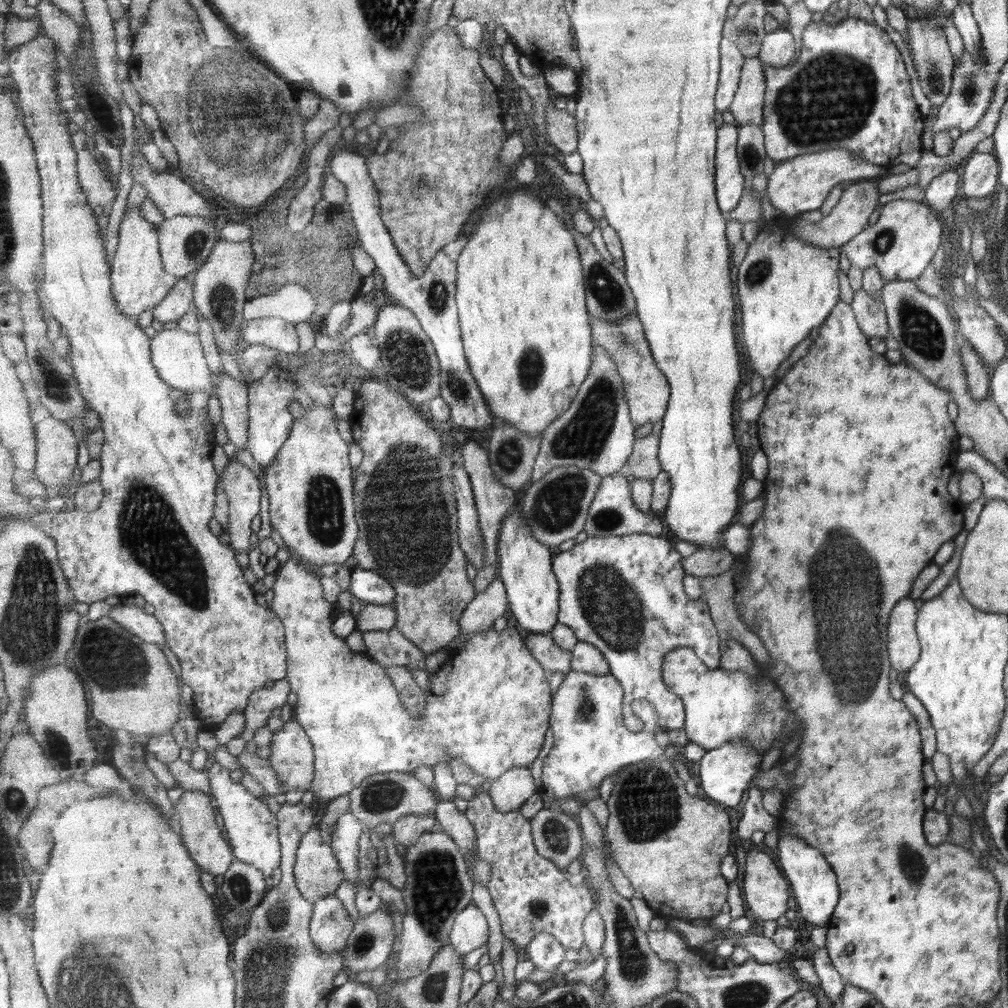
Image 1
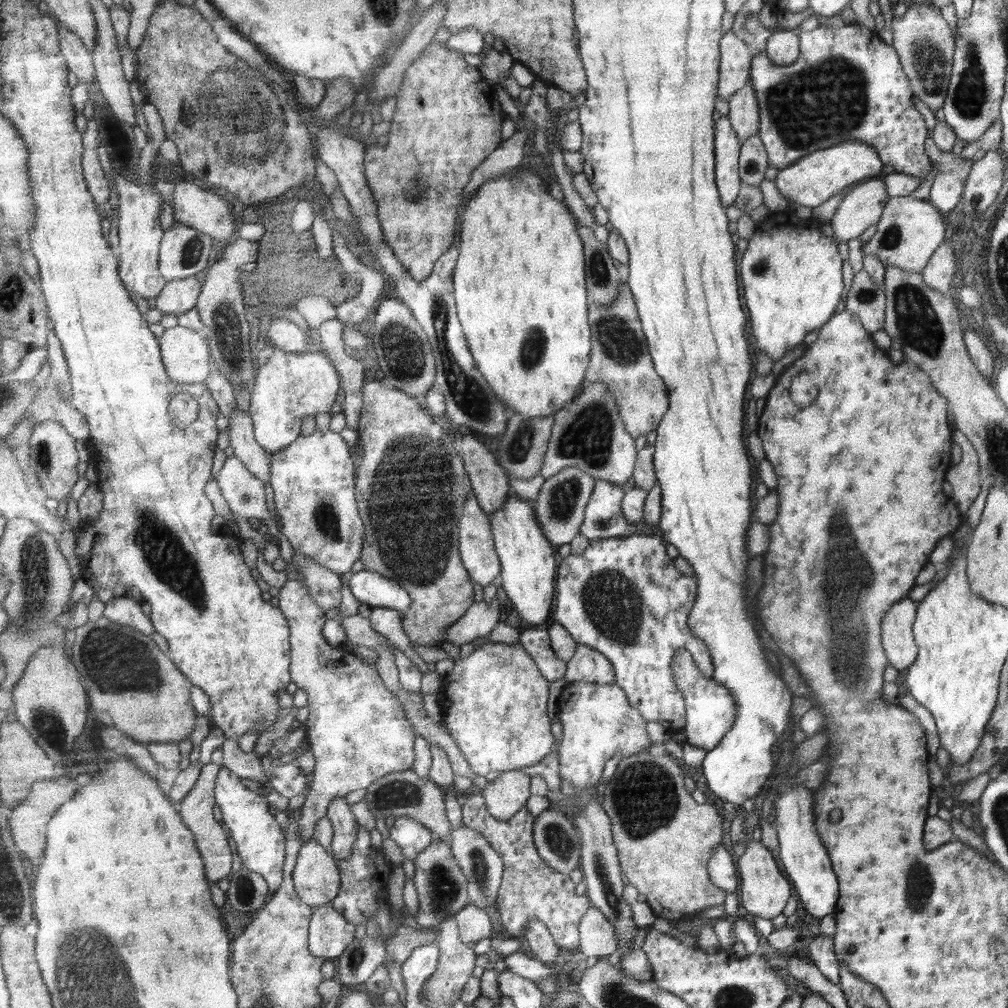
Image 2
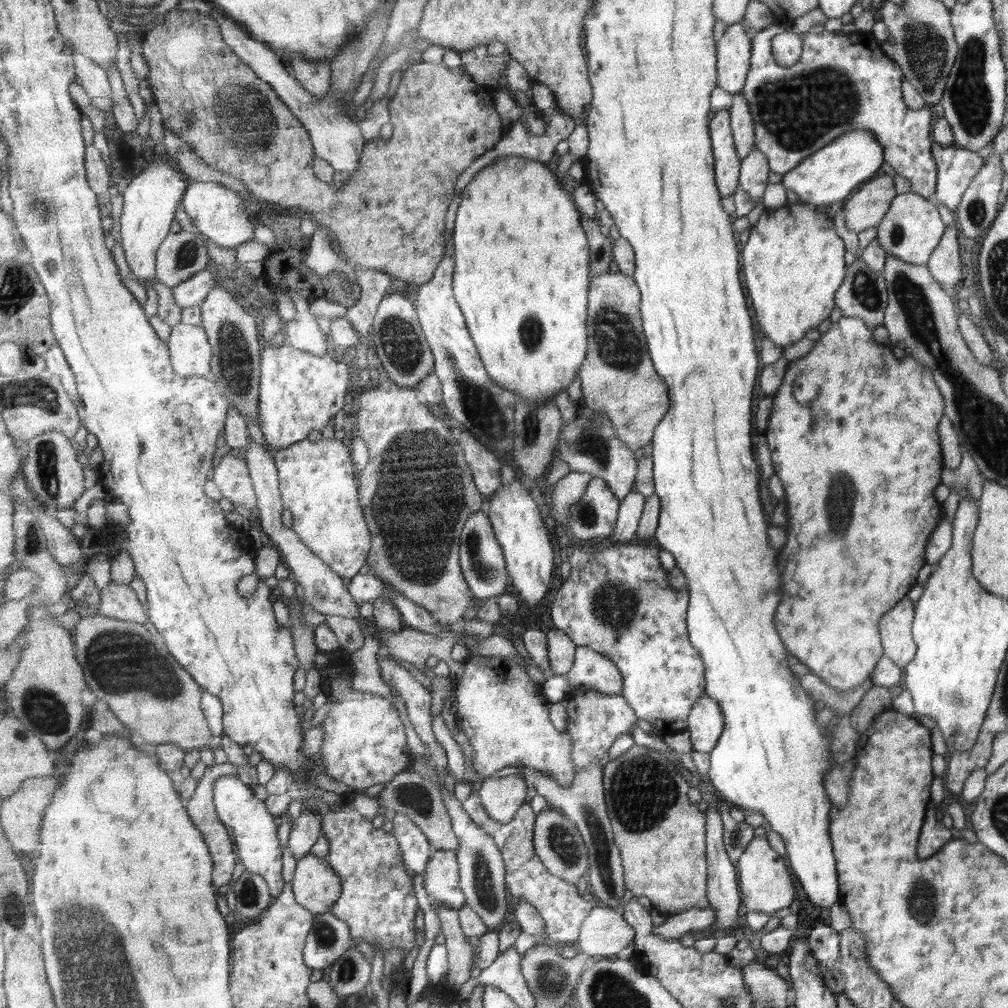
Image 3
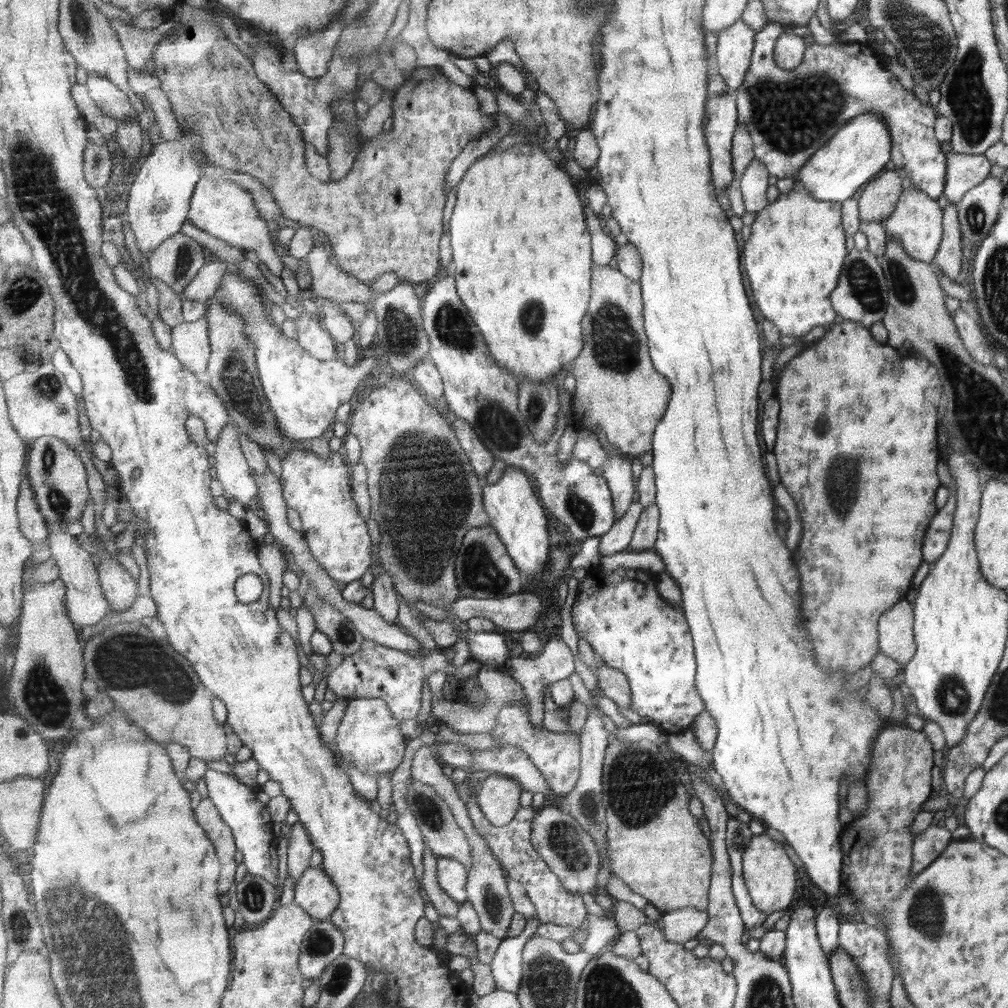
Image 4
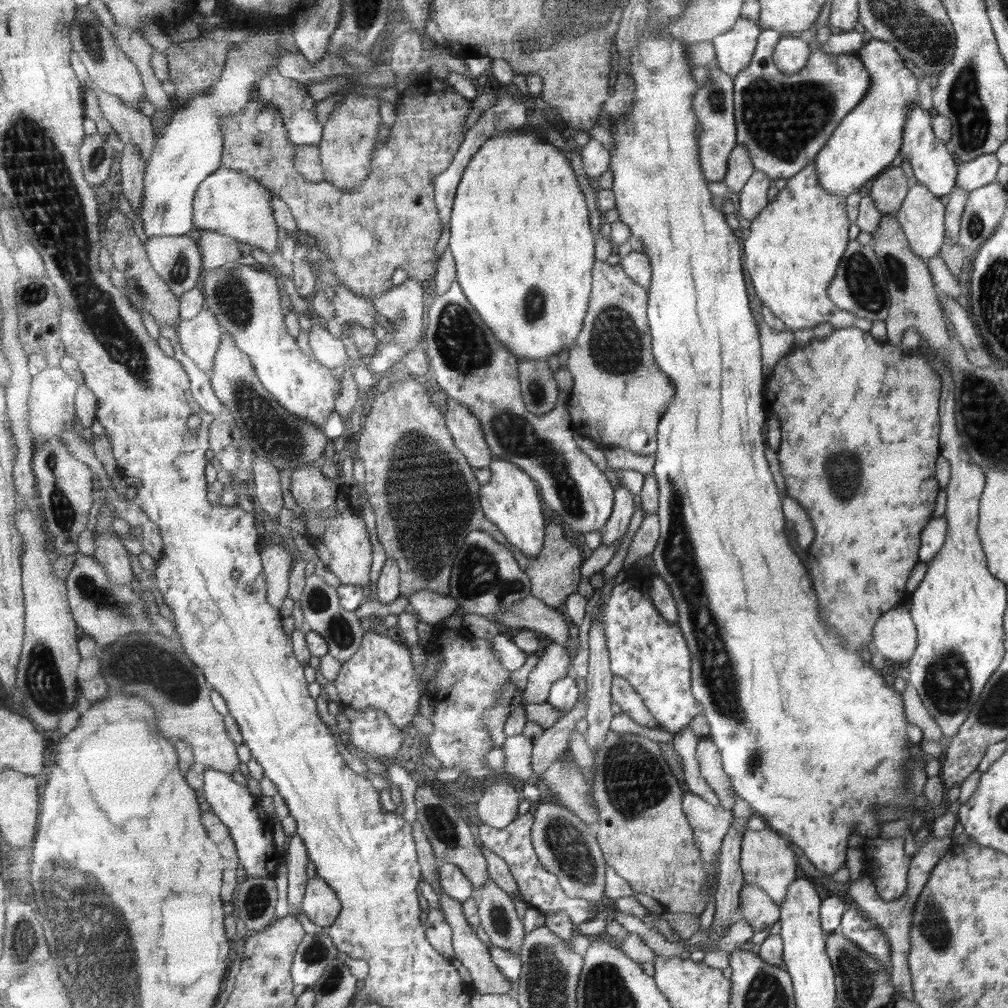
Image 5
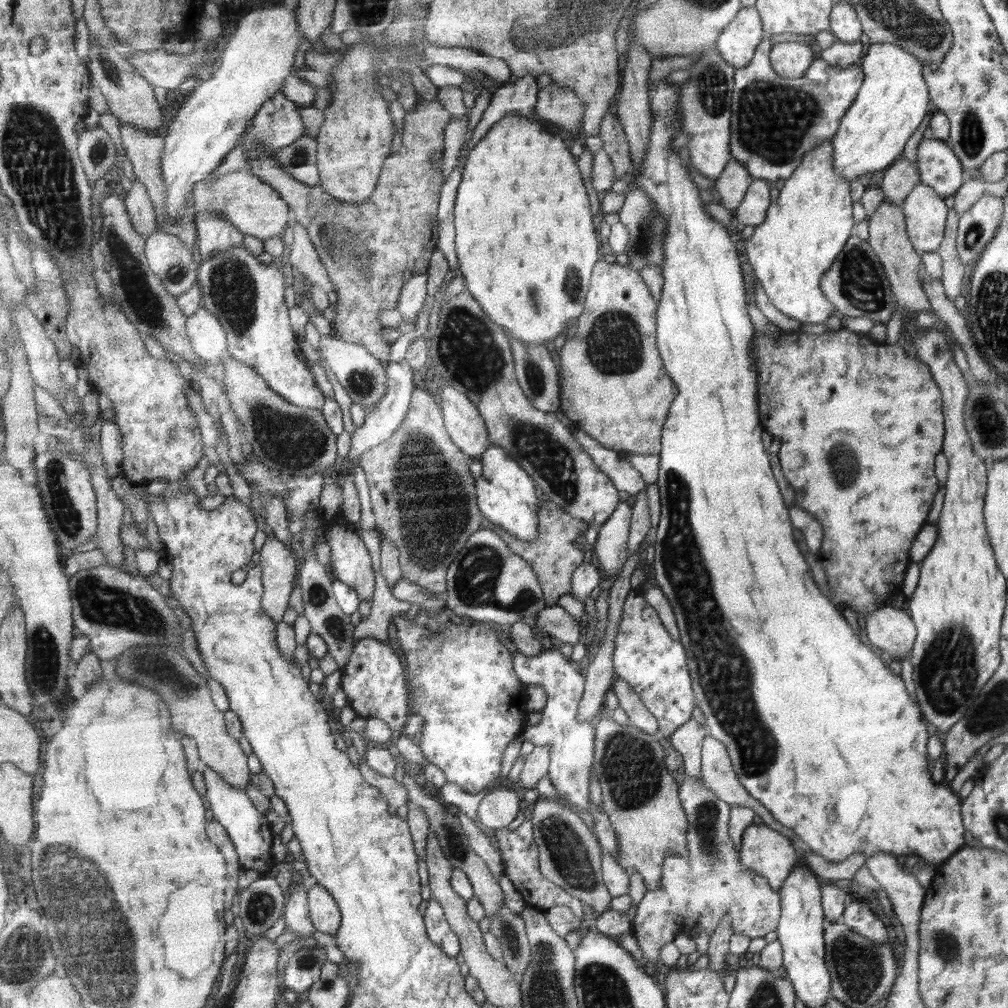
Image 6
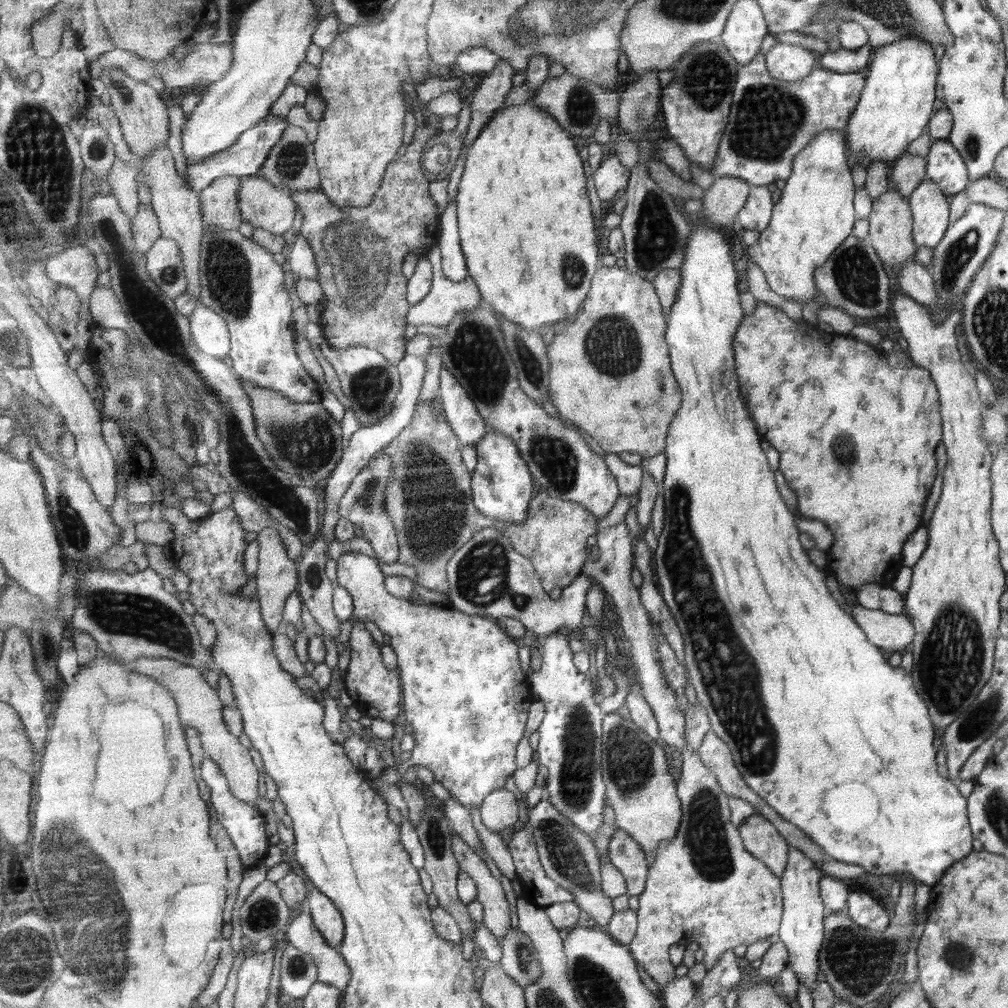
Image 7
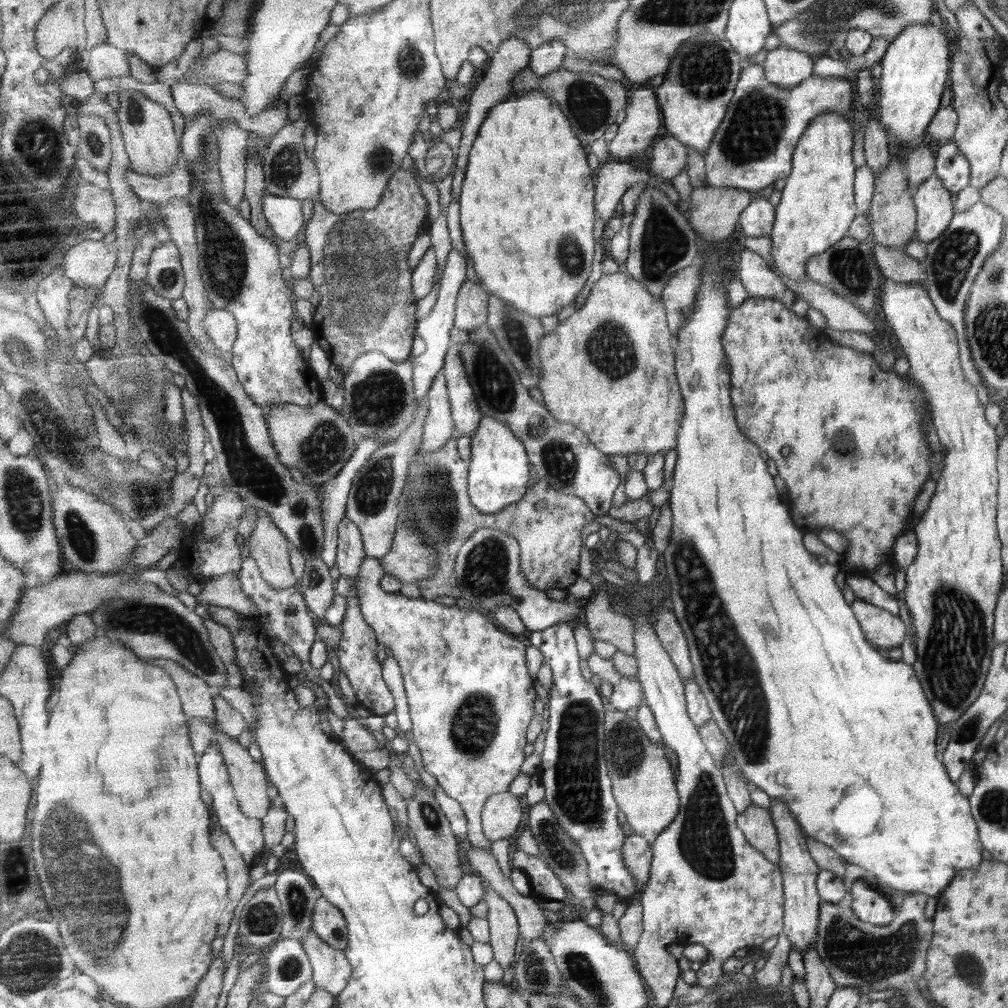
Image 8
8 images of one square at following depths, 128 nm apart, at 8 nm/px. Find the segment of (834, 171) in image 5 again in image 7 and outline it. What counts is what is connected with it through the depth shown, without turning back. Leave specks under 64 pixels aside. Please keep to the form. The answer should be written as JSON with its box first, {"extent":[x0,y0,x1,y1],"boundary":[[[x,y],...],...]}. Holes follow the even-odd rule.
{"extent":[843,38,937,163],"boundary":[[[918,38],[901,39],[872,49],[871,60],[863,72],[863,88],[843,130],[850,163],[893,160],[905,152],[911,140],[921,136],[936,99],[937,67],[931,45]]]}

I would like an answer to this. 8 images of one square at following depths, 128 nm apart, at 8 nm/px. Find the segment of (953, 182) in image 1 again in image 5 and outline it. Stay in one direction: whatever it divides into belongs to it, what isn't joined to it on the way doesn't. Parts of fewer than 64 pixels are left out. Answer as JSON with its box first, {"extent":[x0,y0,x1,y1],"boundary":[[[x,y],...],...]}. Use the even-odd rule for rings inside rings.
{"extent":[955,154,998,191],"boundary":[[[980,154],[967,162],[957,161],[955,187],[972,191],[995,181],[998,160],[991,154]]]}

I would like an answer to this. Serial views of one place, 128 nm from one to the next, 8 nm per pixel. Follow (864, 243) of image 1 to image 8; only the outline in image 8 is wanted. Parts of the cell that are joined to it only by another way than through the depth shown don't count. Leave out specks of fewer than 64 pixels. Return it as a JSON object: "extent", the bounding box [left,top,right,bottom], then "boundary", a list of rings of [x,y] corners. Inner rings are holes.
{"extent":[911,174,954,242],"boundary":[[[933,174],[919,183],[911,195],[916,210],[915,238],[931,242],[945,230],[954,213],[950,192]]]}

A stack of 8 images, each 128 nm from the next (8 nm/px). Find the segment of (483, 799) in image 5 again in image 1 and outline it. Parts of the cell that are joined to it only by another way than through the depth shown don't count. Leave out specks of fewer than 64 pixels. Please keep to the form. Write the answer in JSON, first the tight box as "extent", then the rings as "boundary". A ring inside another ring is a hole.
{"extent":[488,767,538,813],"boundary":[[[515,767],[490,783],[488,794],[503,813],[520,811],[538,793],[530,767]]]}

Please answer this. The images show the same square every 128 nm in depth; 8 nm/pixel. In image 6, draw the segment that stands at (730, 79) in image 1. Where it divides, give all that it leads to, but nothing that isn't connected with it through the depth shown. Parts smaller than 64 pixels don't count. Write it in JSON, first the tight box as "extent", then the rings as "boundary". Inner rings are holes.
{"extent":[716,7,765,69],"boundary":[[[743,7],[735,18],[719,33],[716,51],[735,69],[747,66],[755,46],[765,35],[761,16],[754,7]]]}

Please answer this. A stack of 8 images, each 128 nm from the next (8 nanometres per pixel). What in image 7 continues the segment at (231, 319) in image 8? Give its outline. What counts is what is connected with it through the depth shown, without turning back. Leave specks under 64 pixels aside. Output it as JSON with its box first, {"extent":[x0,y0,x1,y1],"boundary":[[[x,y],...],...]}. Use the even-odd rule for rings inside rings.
{"extent":[190,303,231,360],"boundary":[[[199,303],[190,318],[191,334],[204,353],[228,360],[231,352],[231,334],[227,320],[215,310]]]}

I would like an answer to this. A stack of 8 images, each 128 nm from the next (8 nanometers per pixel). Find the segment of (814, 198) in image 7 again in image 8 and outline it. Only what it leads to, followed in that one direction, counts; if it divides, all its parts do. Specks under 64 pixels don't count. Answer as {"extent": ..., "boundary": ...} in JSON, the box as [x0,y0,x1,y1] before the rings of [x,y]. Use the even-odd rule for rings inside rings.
{"extent":[769,113,857,281],"boundary":[[[827,113],[812,118],[803,129],[795,143],[792,155],[790,173],[784,178],[784,187],[780,190],[779,202],[774,207],[769,238],[771,239],[770,261],[771,269],[779,278],[785,275],[788,279],[800,281],[807,277],[804,271],[805,261],[812,254],[822,253],[834,245],[846,232],[857,212],[853,200],[853,181],[855,165],[851,161],[852,133],[849,124],[838,114]]]}

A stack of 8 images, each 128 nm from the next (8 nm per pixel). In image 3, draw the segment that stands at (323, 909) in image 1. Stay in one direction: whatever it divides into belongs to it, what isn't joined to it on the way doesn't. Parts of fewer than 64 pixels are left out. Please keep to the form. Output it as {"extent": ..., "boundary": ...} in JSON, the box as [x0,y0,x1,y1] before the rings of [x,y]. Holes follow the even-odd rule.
{"extent":[304,912,353,970],"boundary":[[[331,912],[315,915],[315,925],[306,940],[304,958],[313,970],[329,967],[353,946],[351,928]]]}

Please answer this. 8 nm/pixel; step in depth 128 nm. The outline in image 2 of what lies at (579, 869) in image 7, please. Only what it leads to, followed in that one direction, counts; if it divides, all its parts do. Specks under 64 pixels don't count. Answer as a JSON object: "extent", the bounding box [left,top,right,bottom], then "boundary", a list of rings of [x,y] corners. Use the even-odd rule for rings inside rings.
{"extent":[534,810,581,874],"boundary":[[[555,810],[536,818],[534,840],[543,860],[555,870],[571,874],[581,867],[581,840],[573,822]]]}

